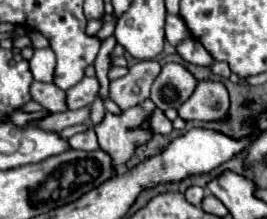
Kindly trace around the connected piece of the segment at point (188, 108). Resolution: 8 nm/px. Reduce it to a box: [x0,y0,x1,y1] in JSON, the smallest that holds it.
[178,80,230,122]

